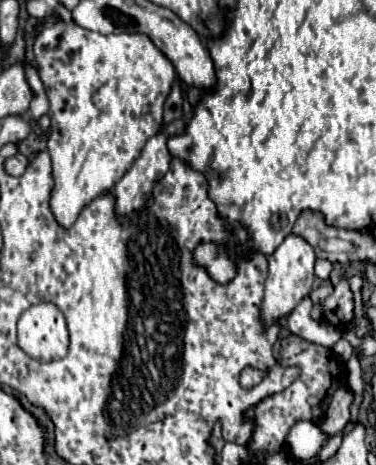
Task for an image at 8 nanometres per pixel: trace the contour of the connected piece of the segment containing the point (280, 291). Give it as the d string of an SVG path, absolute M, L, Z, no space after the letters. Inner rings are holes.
M290 233L276 251L268 257L268 279L266 279L266 295L262 301L262 319L266 325L276 323L278 317L288 315L312 289L314 285L314 249L302 237Z

